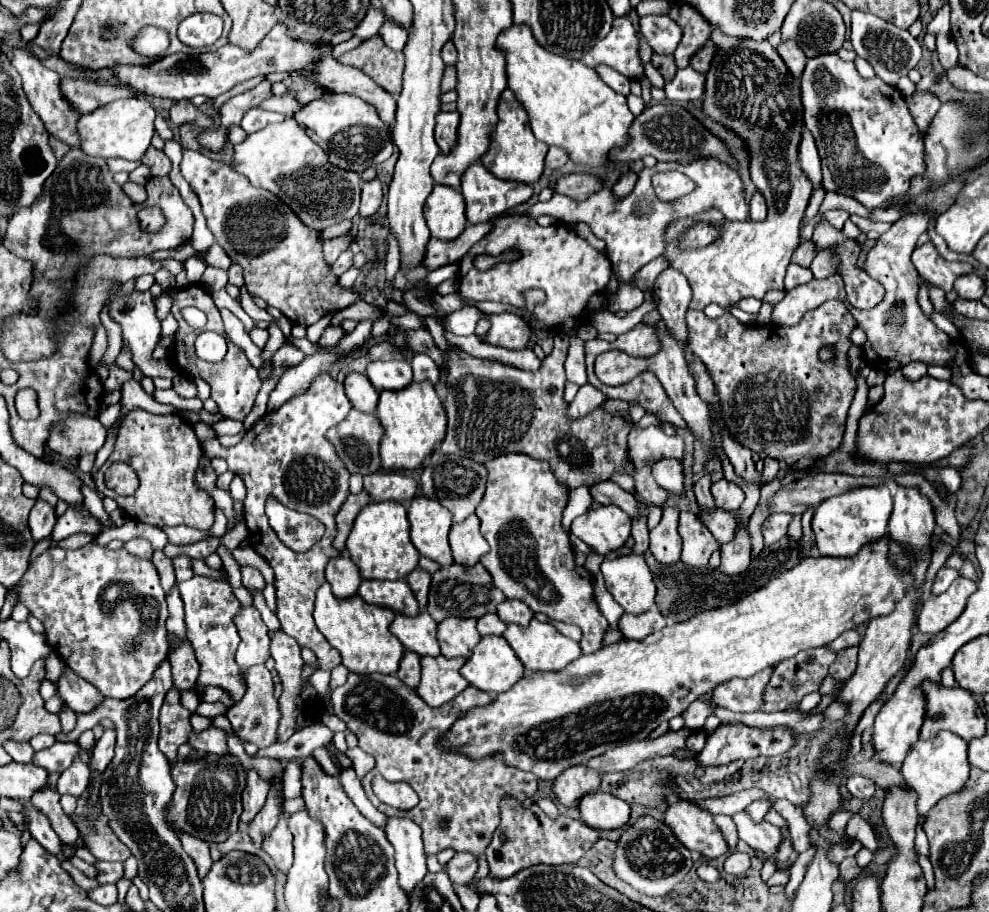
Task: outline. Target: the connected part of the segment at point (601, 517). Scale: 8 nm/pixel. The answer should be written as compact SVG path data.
M596 505L572 521L572 533L598 555L608 555L624 547L630 537L632 519L616 505Z

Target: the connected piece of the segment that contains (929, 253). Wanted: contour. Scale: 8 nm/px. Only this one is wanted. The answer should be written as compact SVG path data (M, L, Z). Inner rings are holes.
M924 243L924 245L916 247L912 253L912 263L924 281L928 281L930 285L940 287L944 291L950 291L954 281L960 275L966 275L972 271L972 265L968 265L968 263L958 263L958 261L950 263L950 261L942 259L932 243Z

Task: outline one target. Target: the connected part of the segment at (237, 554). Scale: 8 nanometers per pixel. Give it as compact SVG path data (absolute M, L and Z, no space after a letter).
M236 547L236 549L232 551L232 555L234 555L234 559L236 559L238 563L256 567L256 569L264 575L264 579L266 579L268 583L274 583L274 571L272 571L270 565L264 561L264 557L262 557L260 553L256 553L252 547L244 547L244 549Z

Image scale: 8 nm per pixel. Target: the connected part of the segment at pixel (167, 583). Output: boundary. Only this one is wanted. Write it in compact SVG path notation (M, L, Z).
M156 549L150 561L154 563L154 567L156 567L158 575L160 575L160 583L162 583L162 587L164 587L164 591L170 591L170 589L176 585L174 569L172 569L172 559L168 559L162 549Z

